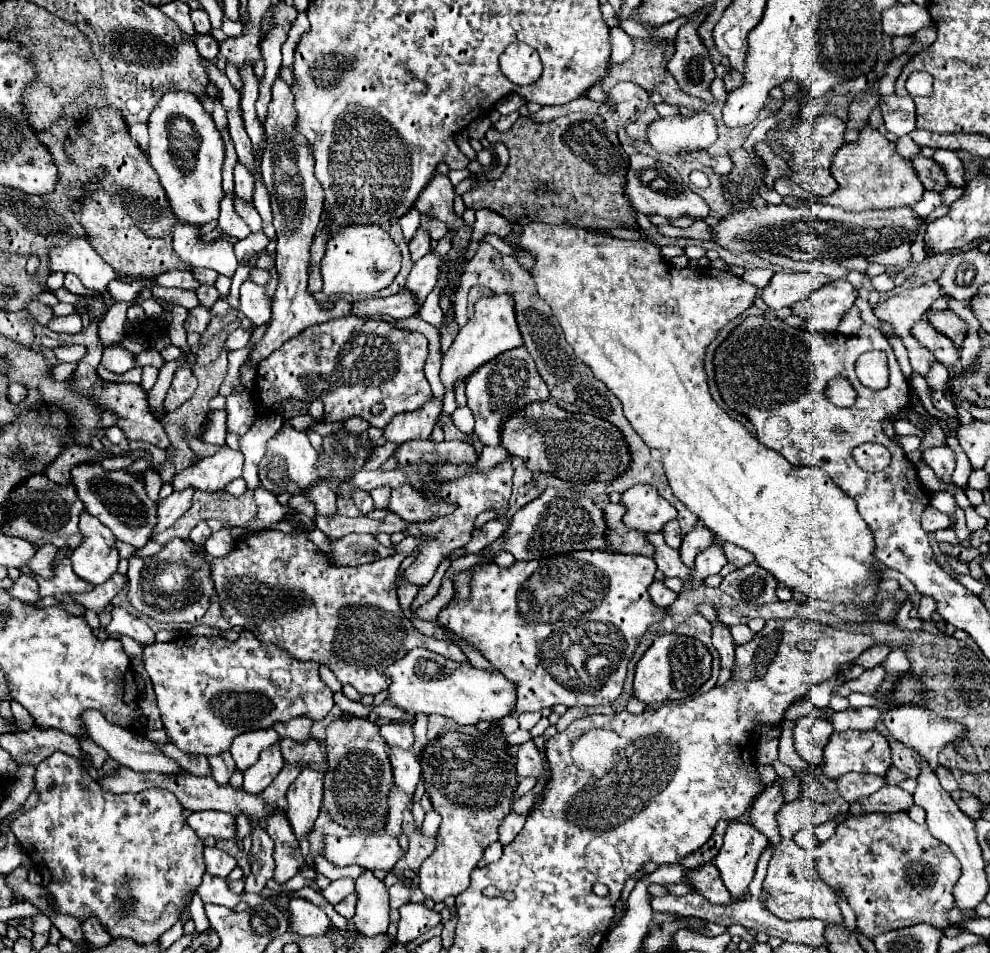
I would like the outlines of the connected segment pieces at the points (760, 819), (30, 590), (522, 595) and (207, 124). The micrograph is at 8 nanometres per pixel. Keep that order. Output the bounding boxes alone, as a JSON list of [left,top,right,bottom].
[[750,784,784,844],[8,574,40,602],[438,550,664,714],[148,90,224,224]]

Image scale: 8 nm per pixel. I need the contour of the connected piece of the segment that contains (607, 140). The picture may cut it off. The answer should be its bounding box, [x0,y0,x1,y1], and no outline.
[462,112,638,230]

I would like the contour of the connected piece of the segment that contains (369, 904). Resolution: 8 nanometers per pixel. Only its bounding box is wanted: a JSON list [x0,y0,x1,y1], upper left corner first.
[354,870,390,936]

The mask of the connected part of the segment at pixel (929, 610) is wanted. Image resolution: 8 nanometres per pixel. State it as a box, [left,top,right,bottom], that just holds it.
[918,596,936,622]

